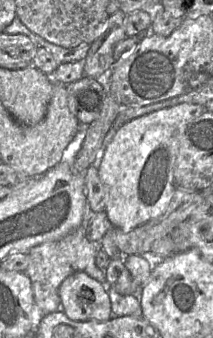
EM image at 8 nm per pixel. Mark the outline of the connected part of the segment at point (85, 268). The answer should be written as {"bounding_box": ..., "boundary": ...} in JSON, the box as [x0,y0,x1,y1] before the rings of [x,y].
{"bounding_box":[24,225,106,315],"boundary":[[[80,225],[64,238],[32,247],[28,251],[29,262],[24,273],[31,281],[35,303],[45,315],[60,311],[61,301],[58,290],[69,275],[85,272],[101,284],[106,281],[105,272],[99,269],[95,262],[99,250],[98,243],[90,241],[86,236],[86,230]]]}

